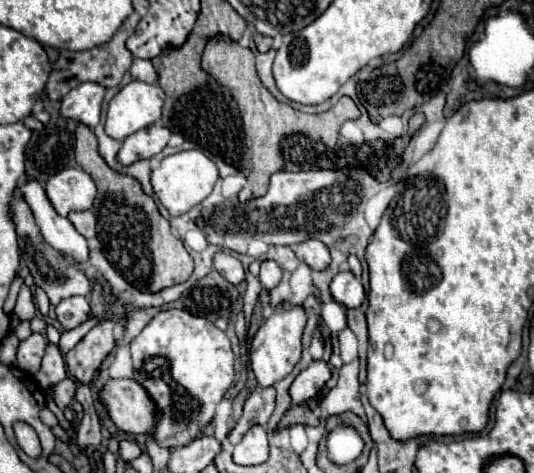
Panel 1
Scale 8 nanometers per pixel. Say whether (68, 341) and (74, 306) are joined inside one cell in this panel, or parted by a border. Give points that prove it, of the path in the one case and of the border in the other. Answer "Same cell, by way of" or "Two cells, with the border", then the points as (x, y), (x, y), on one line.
Two cells, with the border (61, 330), (76, 329), (79, 325), (81, 325), (81, 323), (84, 323), (85, 321), (87, 321), (87, 319), (90, 318)

